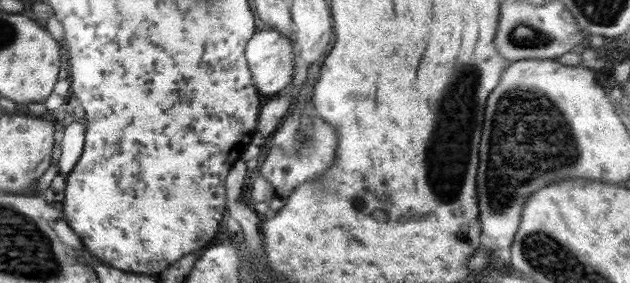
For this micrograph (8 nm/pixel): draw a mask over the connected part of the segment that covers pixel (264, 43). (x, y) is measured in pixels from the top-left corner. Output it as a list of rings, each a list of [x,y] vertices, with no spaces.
[[[274,29],[255,31],[248,40],[245,58],[261,96],[289,88],[295,74],[295,48]]]

